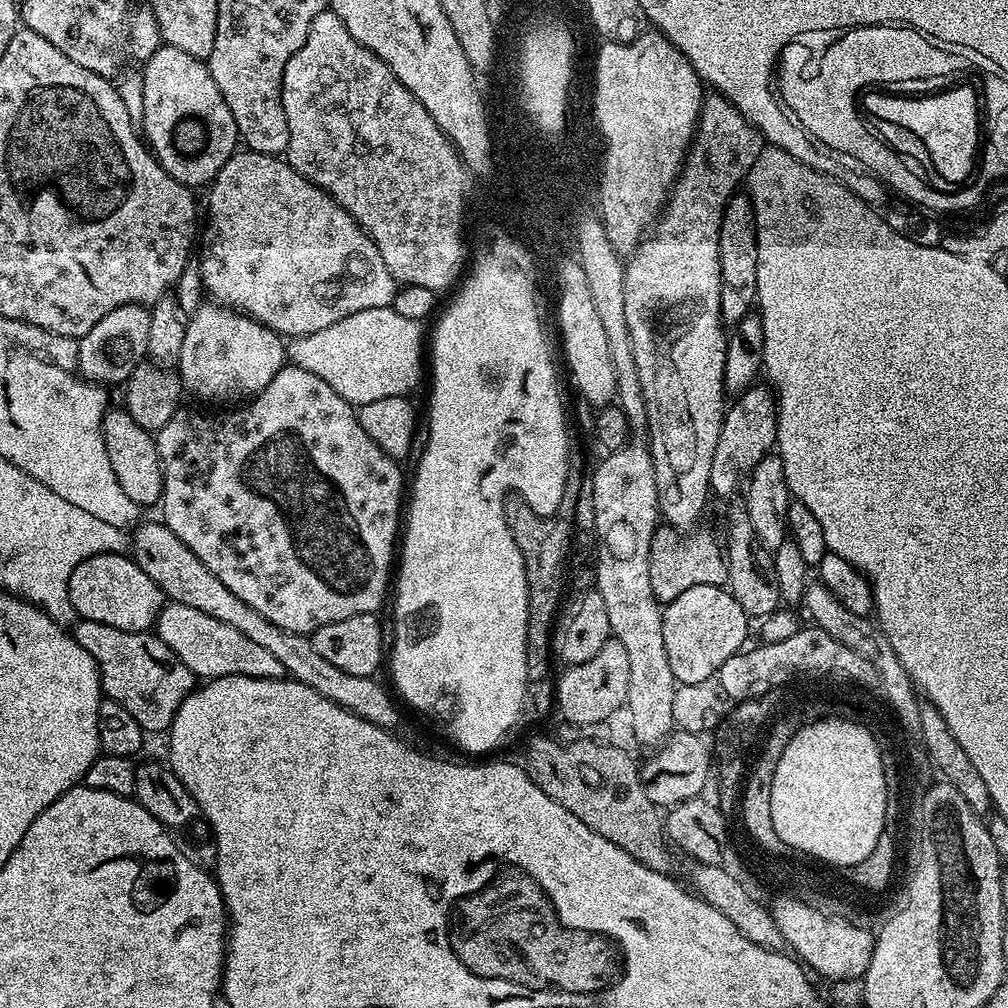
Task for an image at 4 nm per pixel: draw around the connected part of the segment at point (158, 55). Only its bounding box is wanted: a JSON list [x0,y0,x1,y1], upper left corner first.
[142,43,238,190]

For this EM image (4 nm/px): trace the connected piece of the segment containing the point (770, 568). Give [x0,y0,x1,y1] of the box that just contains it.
[726,503,781,618]

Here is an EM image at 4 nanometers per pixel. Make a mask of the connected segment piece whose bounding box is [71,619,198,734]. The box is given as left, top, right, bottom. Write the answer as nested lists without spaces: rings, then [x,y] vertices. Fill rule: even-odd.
[[[77,619],[75,623],[76,628],[71,629],[71,634],[78,642],[78,646],[82,646],[82,650],[86,650],[94,658],[100,671],[100,687],[103,695],[107,699],[118,702],[118,706],[123,706],[135,718],[138,726],[144,728],[145,733],[167,733],[172,727],[182,702],[198,684],[197,676],[186,666],[186,662],[182,662],[178,654],[174,654],[174,650],[170,650],[170,646],[166,646],[166,642],[162,642],[160,637],[151,631],[118,630],[114,626],[106,626],[106,622],[94,622],[93,620]]]

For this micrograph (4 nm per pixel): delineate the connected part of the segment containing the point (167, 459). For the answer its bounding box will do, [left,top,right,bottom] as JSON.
[155,366,402,634]

